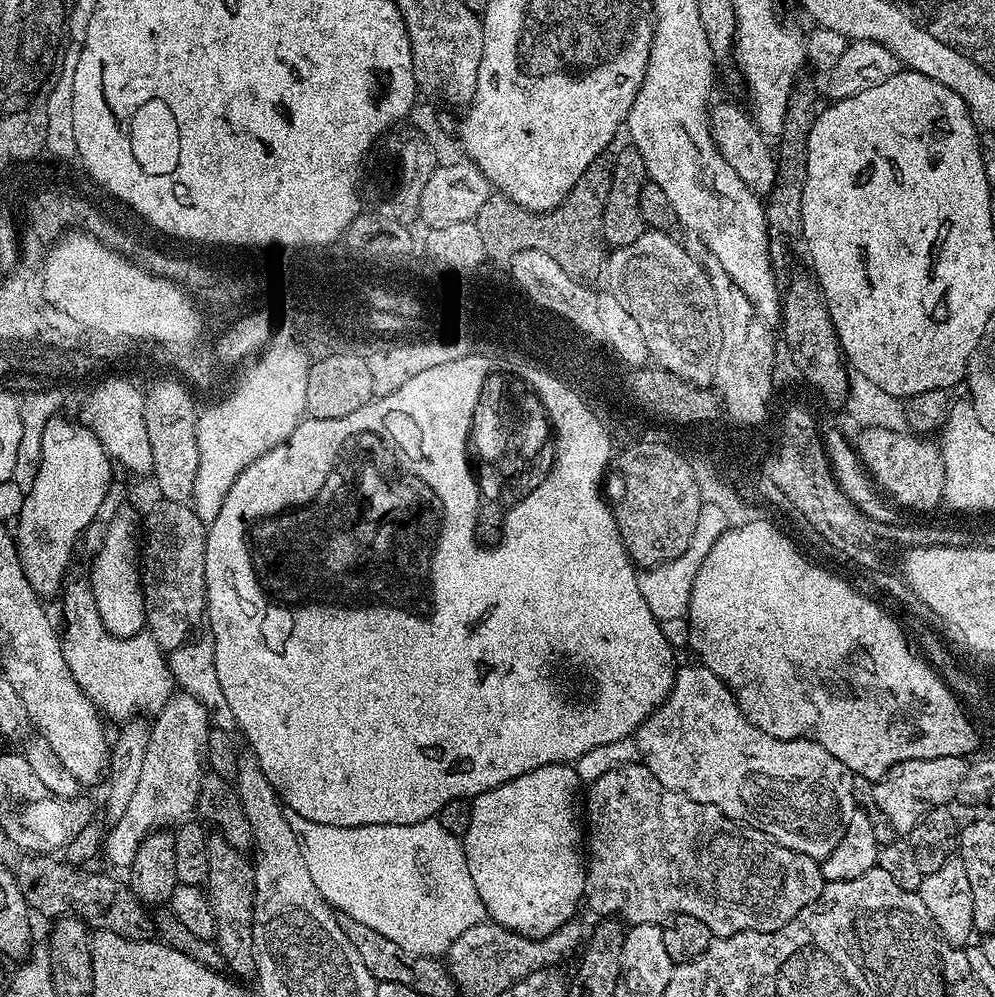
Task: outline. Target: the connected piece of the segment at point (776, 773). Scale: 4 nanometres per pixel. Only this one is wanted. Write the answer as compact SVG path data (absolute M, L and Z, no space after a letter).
M681 667L676 674L672 692L639 726L634 739L639 759L670 790L678 790L694 802L702 802L722 810L732 820L765 832L795 852L806 854L816 861L825 860L834 846L842 842L850 818L858 810L852 793L853 774L830 750L816 740L779 740L755 728L736 705L736 697L709 668Z

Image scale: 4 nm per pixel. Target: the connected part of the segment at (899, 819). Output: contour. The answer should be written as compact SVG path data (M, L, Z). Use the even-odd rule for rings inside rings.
M965 757L918 758L898 762L887 776L875 781L872 789L872 802L879 815L885 816L898 834L907 834L934 806L948 806L957 799L960 783L966 774L968 764Z

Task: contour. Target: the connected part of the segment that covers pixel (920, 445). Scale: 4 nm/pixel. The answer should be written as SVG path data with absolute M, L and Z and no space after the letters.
M860 428L854 436L854 447L862 467L871 476L873 483L889 501L895 502L901 509L913 508L916 512L931 513L944 499L944 459L939 447L931 439L911 431L895 432L885 428Z

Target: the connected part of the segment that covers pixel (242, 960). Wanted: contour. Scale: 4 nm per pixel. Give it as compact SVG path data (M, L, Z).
M224 835L208 836L206 854L210 858L210 874L206 891L208 900L212 903L216 919L216 935L214 943L219 948L227 969L231 975L251 977L256 970L256 955L254 954L254 874L253 861L244 857L241 849L231 844Z

